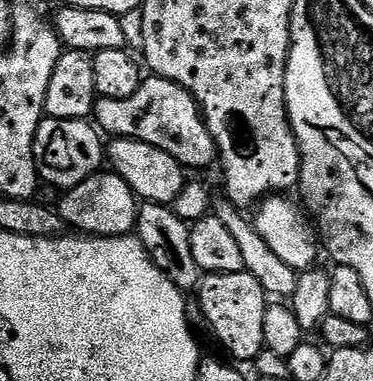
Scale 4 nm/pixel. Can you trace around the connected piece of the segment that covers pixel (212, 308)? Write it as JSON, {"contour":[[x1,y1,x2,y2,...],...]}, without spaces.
{"contour":[[208,274,197,287,199,306,215,333,215,338,232,354,232,359,240,358,249,363,265,349,265,312,269,305,269,295,252,274]]}

